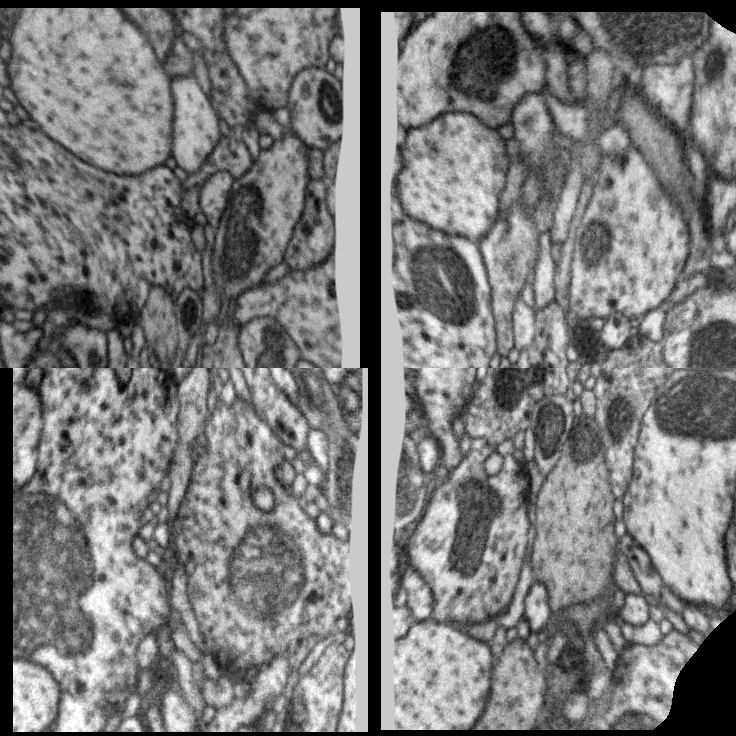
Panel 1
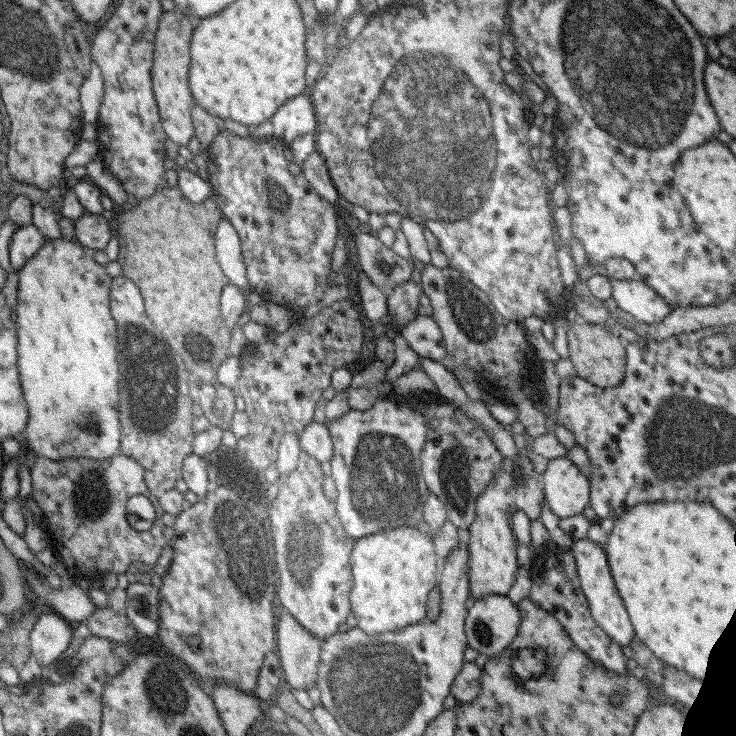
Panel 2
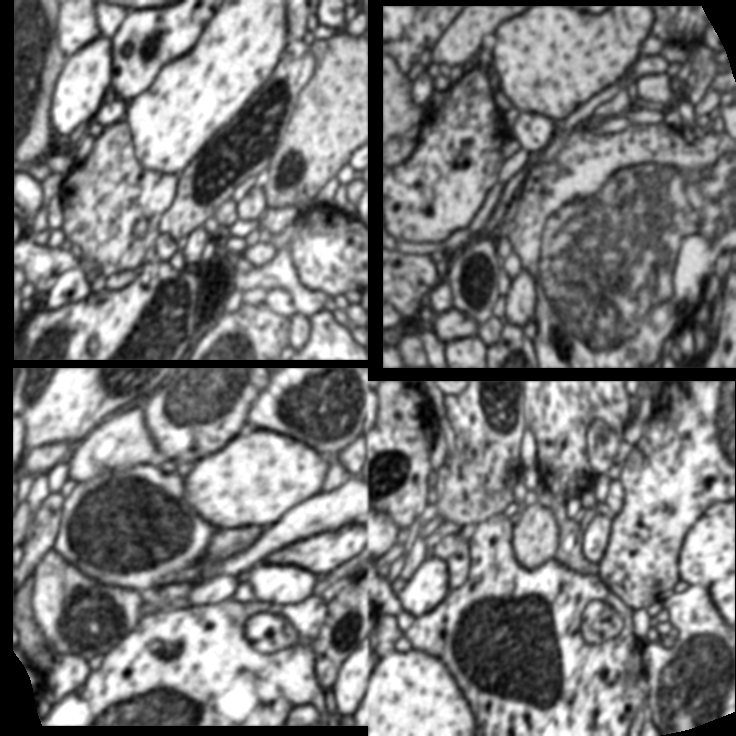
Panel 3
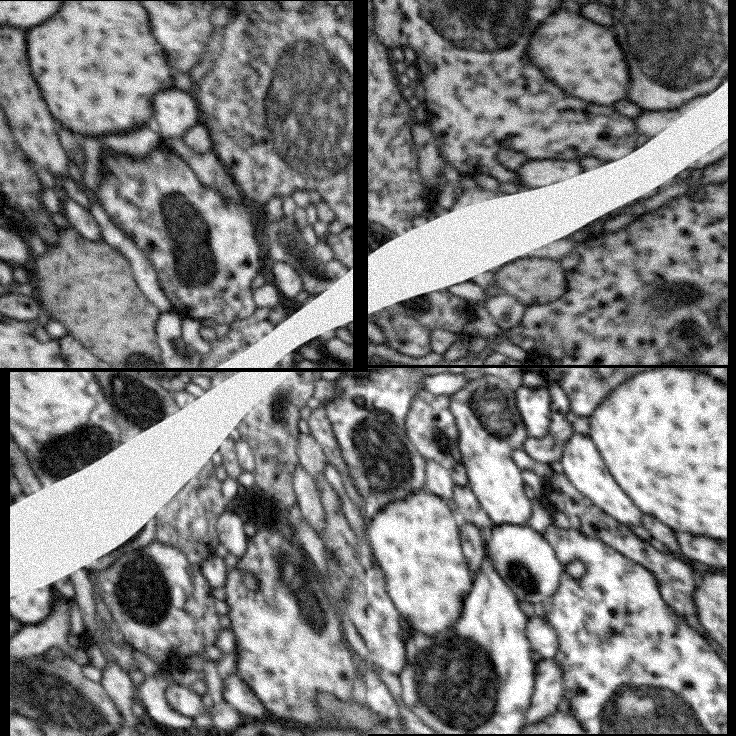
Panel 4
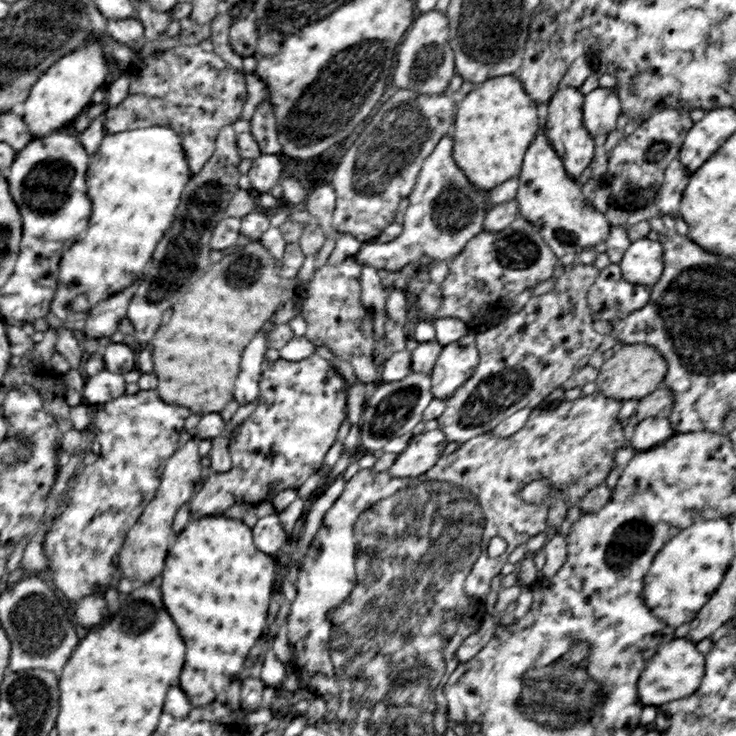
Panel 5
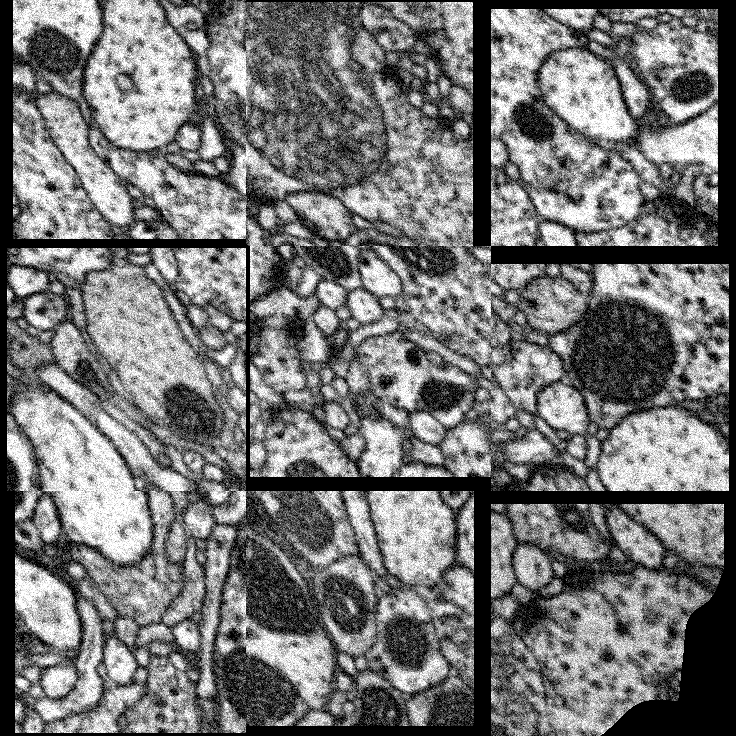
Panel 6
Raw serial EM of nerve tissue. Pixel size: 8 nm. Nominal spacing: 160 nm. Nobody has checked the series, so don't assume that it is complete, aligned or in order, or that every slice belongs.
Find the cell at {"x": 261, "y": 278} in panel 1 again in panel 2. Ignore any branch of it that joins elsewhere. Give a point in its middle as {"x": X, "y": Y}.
{"x": 493, "y": 567}

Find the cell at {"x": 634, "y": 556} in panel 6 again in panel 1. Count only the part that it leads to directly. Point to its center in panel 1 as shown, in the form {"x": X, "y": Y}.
{"x": 197, "y": 133}

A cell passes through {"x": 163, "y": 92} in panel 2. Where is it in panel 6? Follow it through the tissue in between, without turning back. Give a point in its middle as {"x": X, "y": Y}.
{"x": 109, "y": 194}

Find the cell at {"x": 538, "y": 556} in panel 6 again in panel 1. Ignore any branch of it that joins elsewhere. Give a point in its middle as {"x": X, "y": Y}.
{"x": 319, "y": 110}

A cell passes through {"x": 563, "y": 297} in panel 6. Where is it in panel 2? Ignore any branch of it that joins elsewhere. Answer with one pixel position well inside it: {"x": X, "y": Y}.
{"x": 599, "y": 356}

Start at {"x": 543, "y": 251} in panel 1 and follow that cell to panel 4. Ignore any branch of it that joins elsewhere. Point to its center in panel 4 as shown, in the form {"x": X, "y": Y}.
{"x": 305, "y": 487}

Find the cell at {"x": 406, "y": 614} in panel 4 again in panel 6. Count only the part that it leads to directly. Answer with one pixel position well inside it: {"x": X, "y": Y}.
{"x": 416, "y": 530}

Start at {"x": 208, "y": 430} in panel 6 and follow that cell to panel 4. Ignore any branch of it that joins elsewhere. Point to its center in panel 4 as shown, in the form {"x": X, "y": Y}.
{"x": 89, "y": 289}

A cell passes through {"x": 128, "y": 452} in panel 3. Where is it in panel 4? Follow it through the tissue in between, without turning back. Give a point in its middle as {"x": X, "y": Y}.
{"x": 373, "y": 689}

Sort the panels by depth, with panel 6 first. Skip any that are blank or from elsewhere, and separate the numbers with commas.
6, 5, 3, 2, 4, 1

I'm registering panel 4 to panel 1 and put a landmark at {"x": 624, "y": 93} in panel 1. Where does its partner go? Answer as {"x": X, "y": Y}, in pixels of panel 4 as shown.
{"x": 362, "y": 717}

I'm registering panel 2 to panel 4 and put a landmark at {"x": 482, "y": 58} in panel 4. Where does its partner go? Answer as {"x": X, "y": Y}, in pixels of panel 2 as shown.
{"x": 629, "y": 154}

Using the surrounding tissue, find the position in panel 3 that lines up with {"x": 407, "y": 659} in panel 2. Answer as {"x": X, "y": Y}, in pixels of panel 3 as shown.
{"x": 181, "y": 537}

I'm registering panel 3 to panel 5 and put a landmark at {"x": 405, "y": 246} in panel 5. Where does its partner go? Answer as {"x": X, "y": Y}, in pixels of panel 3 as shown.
{"x": 327, "y": 349}

